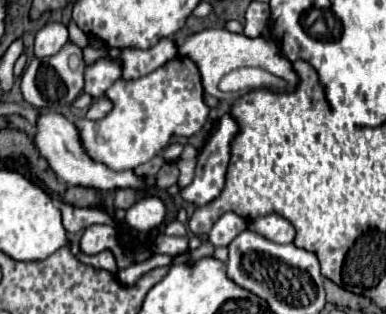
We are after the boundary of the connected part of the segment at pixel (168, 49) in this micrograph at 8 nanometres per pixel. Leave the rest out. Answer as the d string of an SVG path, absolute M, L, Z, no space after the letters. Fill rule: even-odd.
M163 39L159 45L143 51L143 49L121 49L121 79L139 79L143 75L153 73L167 61L177 55L177 45L173 39Z

